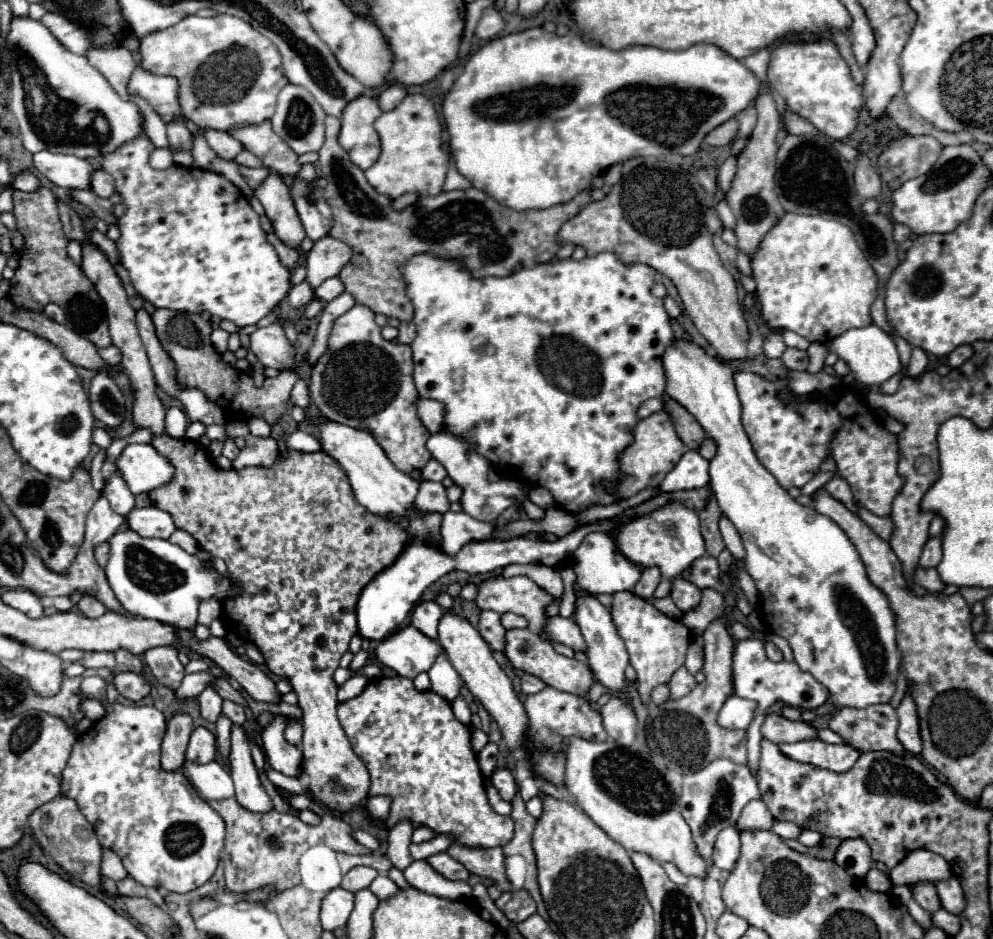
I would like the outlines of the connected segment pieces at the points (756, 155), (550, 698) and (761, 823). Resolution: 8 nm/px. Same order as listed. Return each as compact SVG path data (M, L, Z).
M761 84L761 92L755 100L755 108L757 108L759 120L757 120L757 126L749 138L749 144L739 154L737 174L735 174L731 188L727 192L727 204L731 206L731 210L737 218L737 226L735 226L737 248L741 252L745 252L749 258L757 252L765 234L785 214L785 210L781 208L777 194L775 194L775 154L777 154L775 136L781 130L781 116L777 112L775 100L773 100L767 84Z
M551 686L541 692L527 696L525 710L529 724L523 732L523 748L527 750L527 758L531 762L531 770L537 778L547 780L555 786L565 786L565 754L567 754L567 738L583 738L589 742L605 742L607 732L603 728L603 718L595 712L589 702L581 696L559 692Z
M751 800L737 820L739 830L769 830L771 828L771 812L765 808L761 800Z

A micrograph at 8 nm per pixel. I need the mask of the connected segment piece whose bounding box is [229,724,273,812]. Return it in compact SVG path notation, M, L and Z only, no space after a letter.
M233 724L231 726L231 776L235 782L237 800L241 806L249 808L251 812L269 812L273 808L271 798L261 786L259 774L255 770L249 740L245 736L243 726Z

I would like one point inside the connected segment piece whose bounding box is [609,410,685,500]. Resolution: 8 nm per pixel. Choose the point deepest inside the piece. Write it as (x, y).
(657, 448)

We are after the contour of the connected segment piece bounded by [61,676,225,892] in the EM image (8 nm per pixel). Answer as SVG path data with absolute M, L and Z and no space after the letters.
M83 678L81 690L87 698L101 700L105 716L93 724L93 728L79 736L73 746L71 758L63 770L63 794L77 802L83 816L93 824L99 844L117 852L131 878L143 886L163 888L167 892L191 892L203 886L219 864L223 850L225 822L221 816L197 794L183 772L167 772L161 768L161 740L165 736L167 720L155 706L123 706L119 702L107 702L103 678Z

